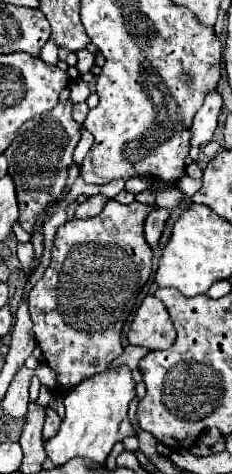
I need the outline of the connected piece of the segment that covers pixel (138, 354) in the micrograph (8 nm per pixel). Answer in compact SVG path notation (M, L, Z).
M126 346L124 352L112 362L112 366L116 364L128 364L130 370L136 370L138 368L138 362L148 354L146 348L140 348L140 346Z

